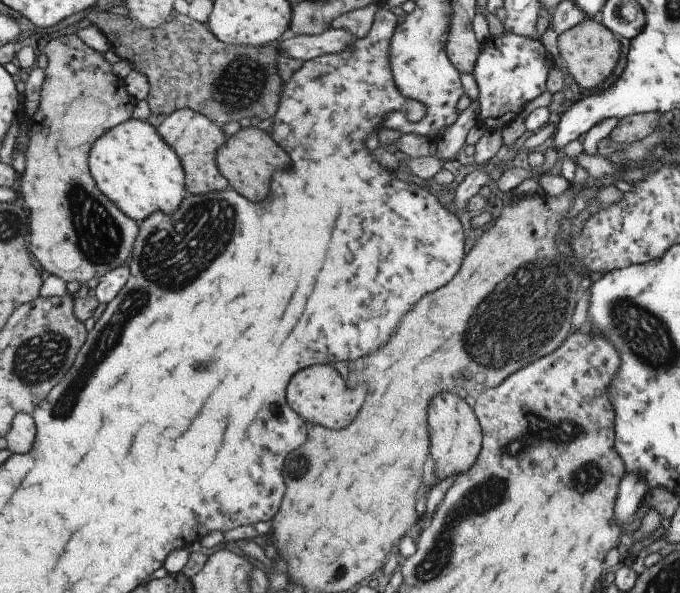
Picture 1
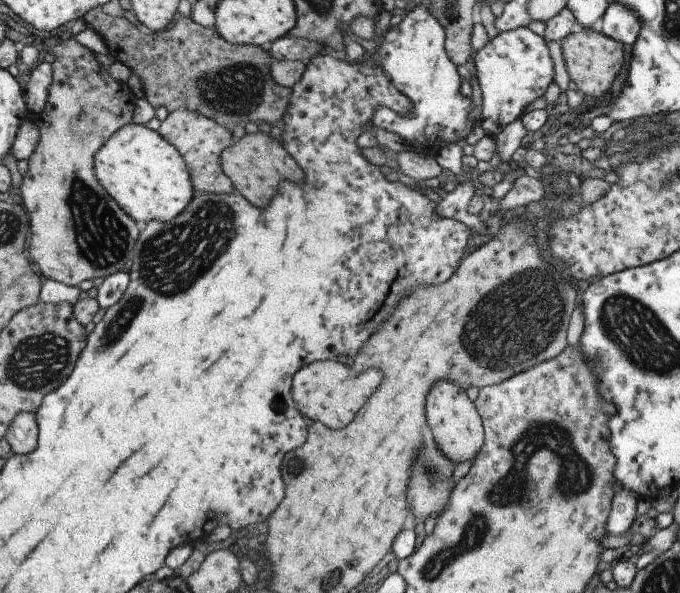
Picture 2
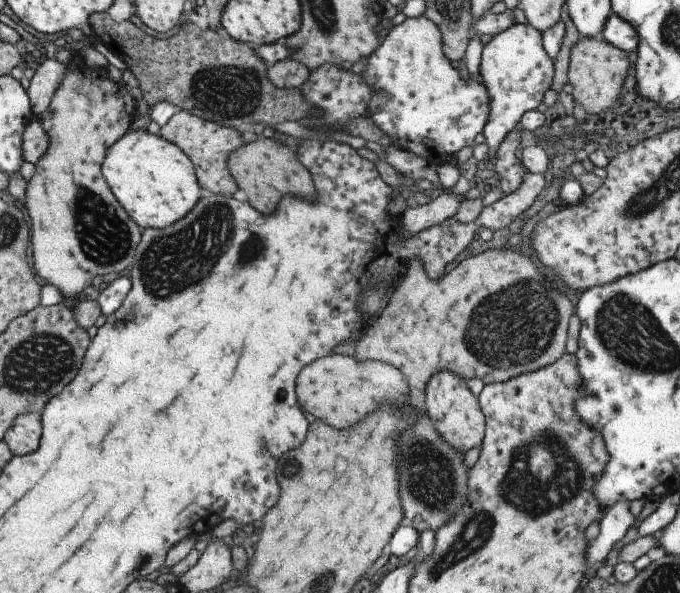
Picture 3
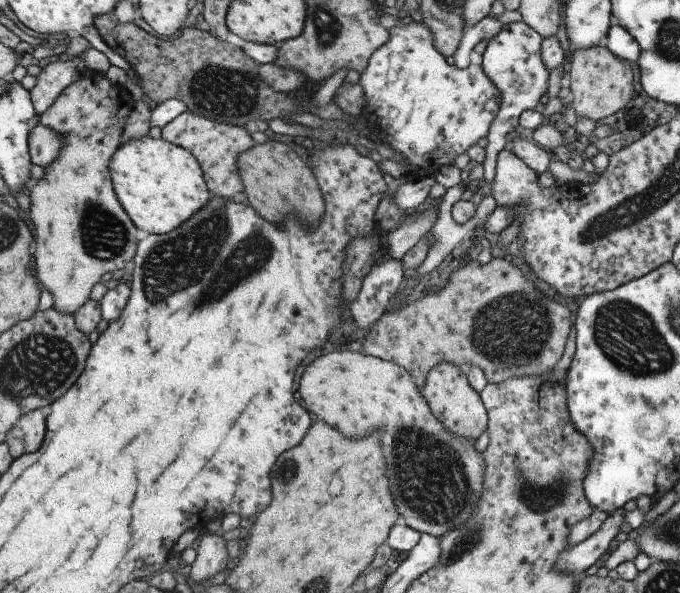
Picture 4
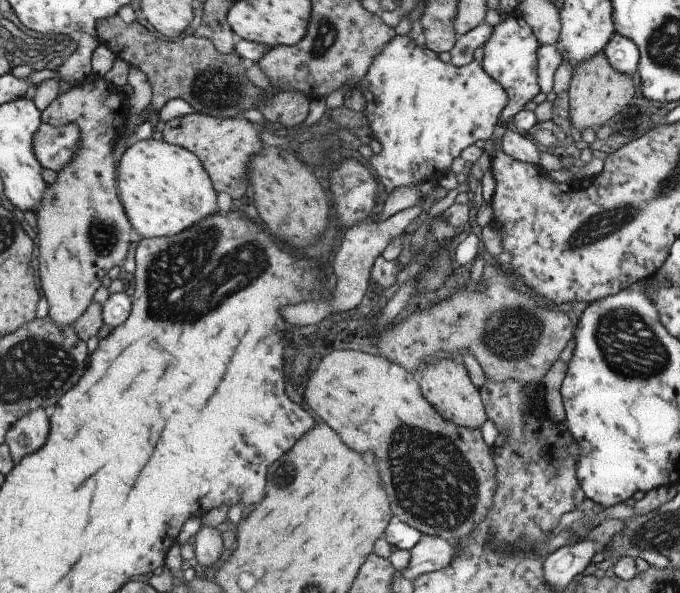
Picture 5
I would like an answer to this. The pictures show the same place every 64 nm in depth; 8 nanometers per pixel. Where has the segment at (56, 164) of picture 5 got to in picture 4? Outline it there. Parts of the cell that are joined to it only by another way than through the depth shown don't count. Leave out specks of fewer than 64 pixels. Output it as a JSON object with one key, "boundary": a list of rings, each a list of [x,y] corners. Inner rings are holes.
{"boundary":[[[39,123],[28,134],[27,148],[30,162],[38,169],[45,168],[60,151],[60,135]]]}

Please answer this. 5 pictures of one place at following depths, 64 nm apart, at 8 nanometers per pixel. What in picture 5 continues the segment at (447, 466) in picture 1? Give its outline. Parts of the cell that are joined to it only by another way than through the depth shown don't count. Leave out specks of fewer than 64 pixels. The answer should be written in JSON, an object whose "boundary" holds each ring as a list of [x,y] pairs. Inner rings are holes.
{"boundary":[[[441,357],[433,359],[417,375],[417,382],[427,404],[432,406],[435,412],[441,414],[441,418],[451,424],[466,429],[479,429],[483,422],[488,419],[478,388],[473,386],[471,380],[469,380],[467,371],[460,359]]]}

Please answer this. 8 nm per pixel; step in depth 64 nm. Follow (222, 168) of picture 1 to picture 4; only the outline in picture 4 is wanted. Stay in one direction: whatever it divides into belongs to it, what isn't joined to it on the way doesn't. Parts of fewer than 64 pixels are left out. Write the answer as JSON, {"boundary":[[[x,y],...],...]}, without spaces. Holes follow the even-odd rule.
{"boundary":[[[270,139],[262,144],[256,143],[251,148],[236,156],[236,171],[243,185],[247,202],[253,210],[271,224],[281,224],[283,216],[289,210],[295,210],[305,226],[317,224],[317,218],[323,212],[323,200],[319,188],[309,172],[307,164],[295,154],[286,142]],[[265,186],[269,186],[269,202],[265,202]]]}

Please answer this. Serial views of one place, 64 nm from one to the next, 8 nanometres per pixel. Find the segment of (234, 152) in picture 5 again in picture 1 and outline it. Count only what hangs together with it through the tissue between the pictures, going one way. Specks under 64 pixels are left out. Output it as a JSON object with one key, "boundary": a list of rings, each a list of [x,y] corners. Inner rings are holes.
{"boundary":[[[184,108],[177,109],[163,117],[156,131],[180,160],[184,174],[184,190],[187,194],[203,194],[203,192],[213,192],[213,190],[217,192],[217,190],[223,190],[227,186],[225,177],[221,176],[214,161],[217,147],[224,143],[226,136],[215,123],[191,109]]]}

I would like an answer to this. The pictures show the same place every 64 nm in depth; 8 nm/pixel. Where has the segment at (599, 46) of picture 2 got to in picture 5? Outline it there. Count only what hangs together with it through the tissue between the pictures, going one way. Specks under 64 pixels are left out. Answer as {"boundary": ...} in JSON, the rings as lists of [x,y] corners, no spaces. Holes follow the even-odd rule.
{"boundary":[[[603,51],[579,63],[573,70],[568,84],[569,120],[574,132],[582,128],[599,128],[617,112],[627,106],[633,96],[633,82],[629,75],[615,70],[606,59]]]}

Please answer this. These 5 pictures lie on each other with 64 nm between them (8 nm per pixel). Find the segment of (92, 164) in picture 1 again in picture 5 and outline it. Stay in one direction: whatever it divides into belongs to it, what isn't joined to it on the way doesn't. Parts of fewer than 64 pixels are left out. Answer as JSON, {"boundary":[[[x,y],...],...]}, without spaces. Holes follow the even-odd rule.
{"boundary":[[[150,138],[137,140],[121,154],[114,180],[122,209],[142,238],[176,235],[219,211],[209,177],[200,160],[185,148]]]}

